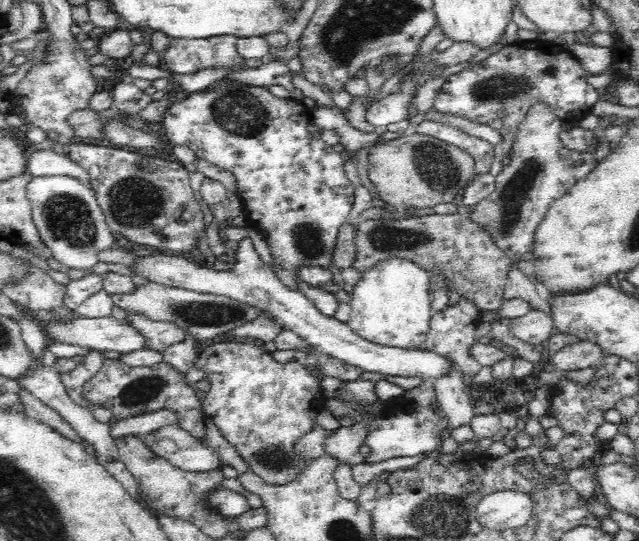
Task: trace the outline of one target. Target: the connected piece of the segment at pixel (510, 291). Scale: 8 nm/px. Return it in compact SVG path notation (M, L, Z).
M513 267L508 273L507 280L504 284L502 302L507 302L519 298L525 300L531 305L532 310L537 310L545 314L552 314L549 300L543 300L531 279L523 275L521 270Z

